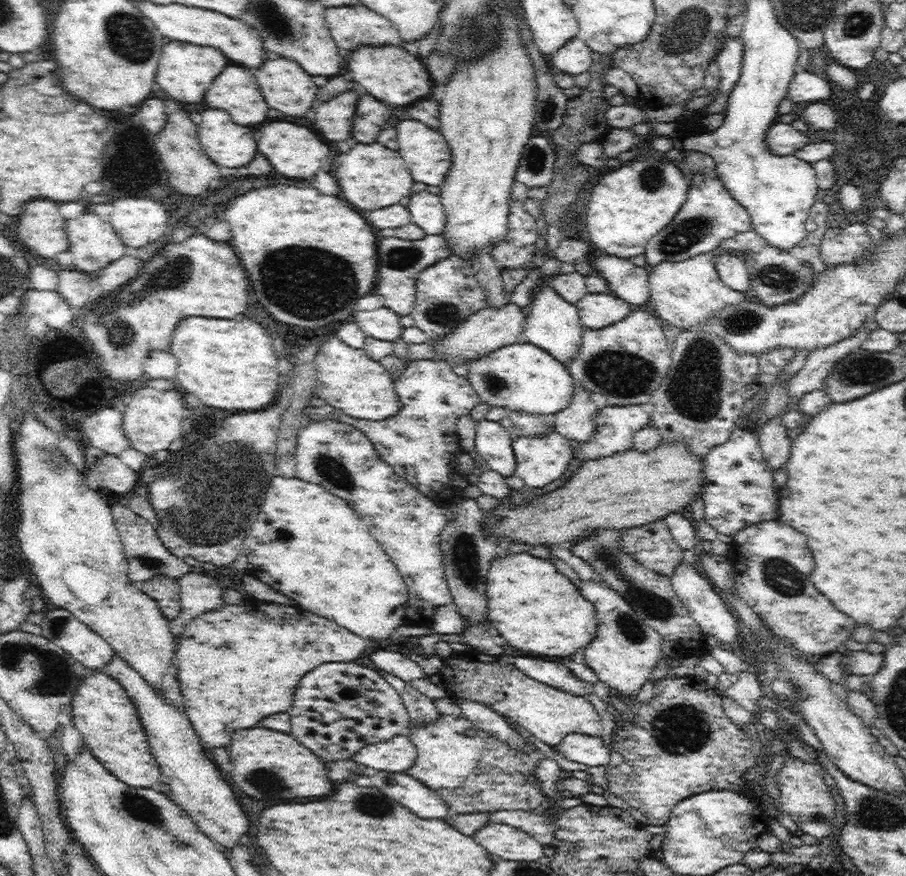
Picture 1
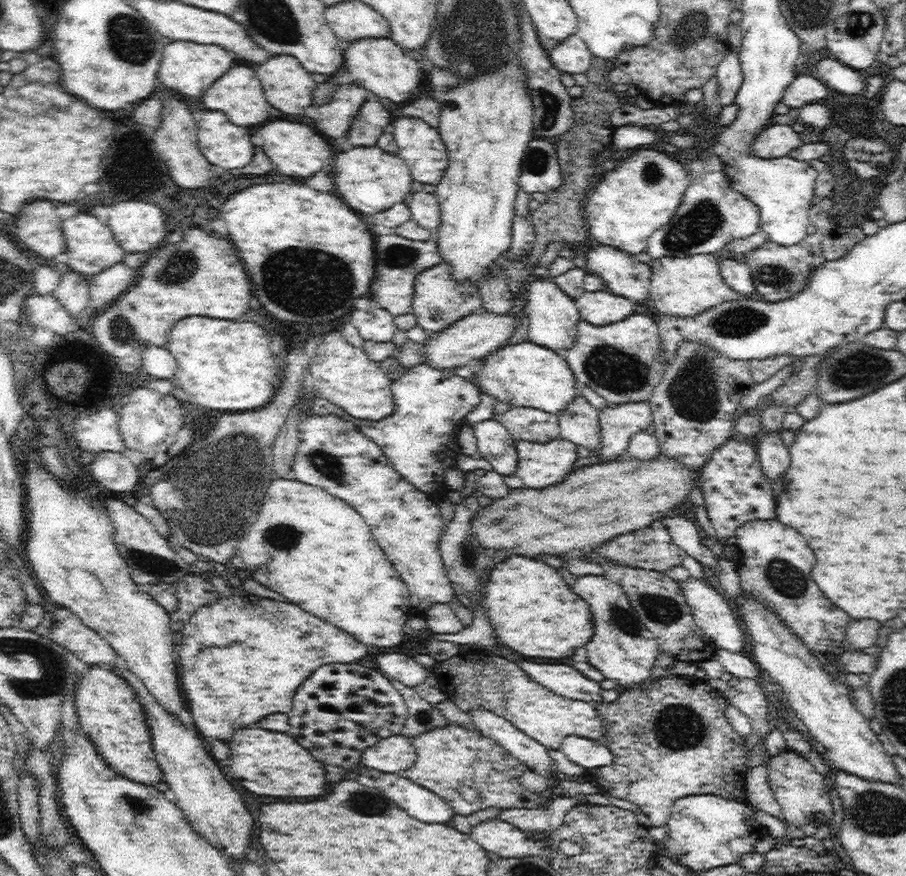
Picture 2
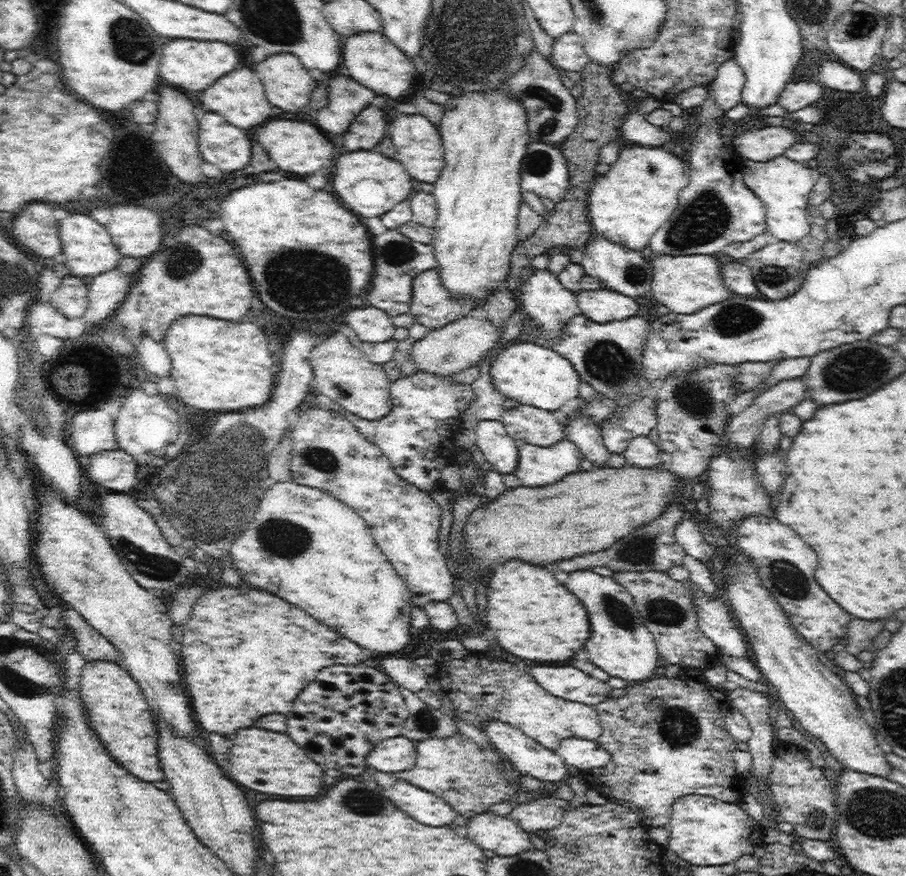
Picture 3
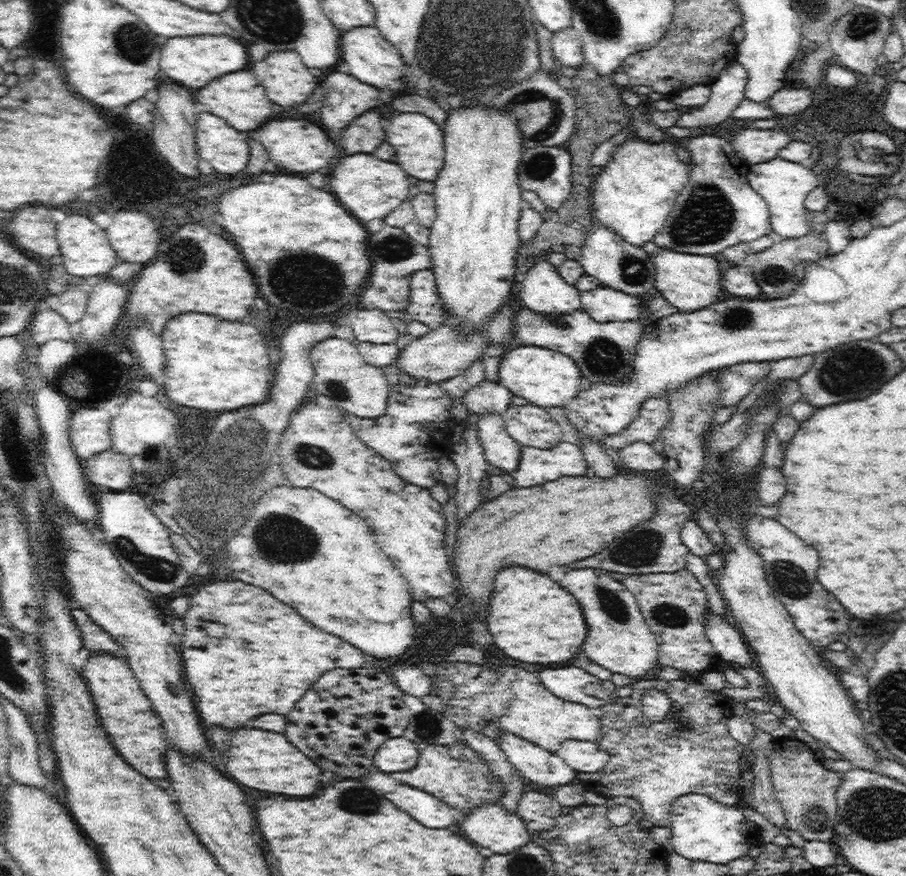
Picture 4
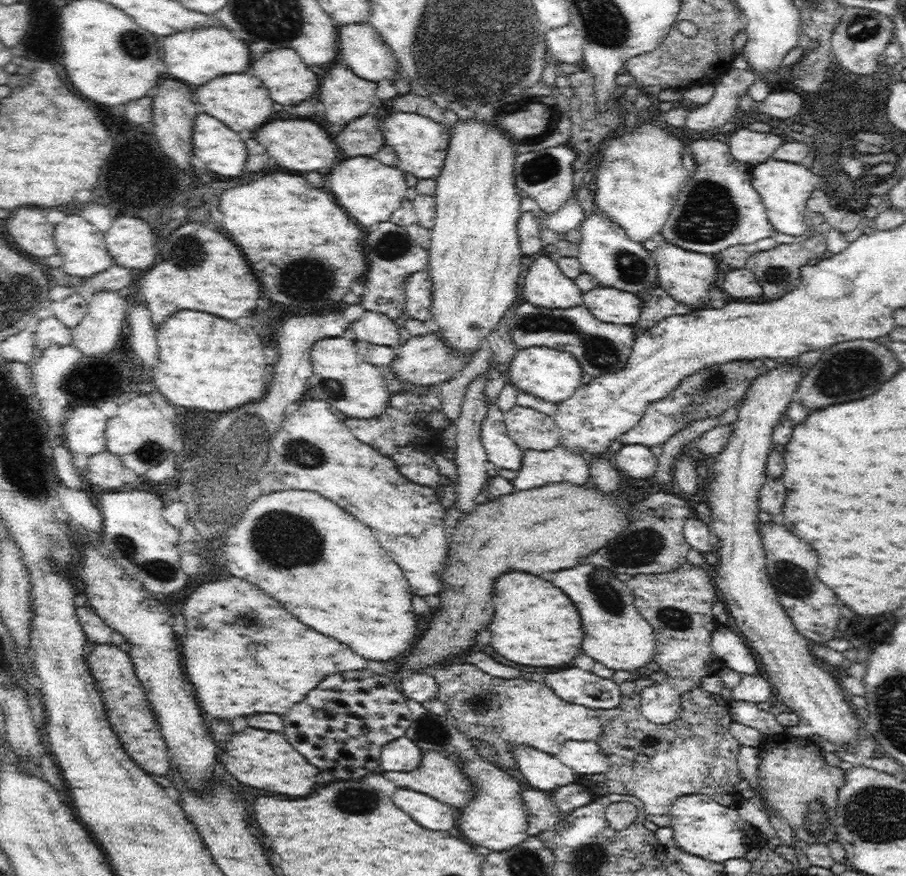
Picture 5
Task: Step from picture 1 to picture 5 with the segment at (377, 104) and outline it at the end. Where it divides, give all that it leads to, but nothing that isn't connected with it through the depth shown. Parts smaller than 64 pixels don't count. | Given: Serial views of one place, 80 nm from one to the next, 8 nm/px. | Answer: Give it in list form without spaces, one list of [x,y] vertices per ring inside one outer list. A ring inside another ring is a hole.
[[[366,114],[358,120],[352,120],[336,136],[336,142],[342,148],[346,158],[352,158],[352,156],[372,157],[385,145],[378,120],[372,114]]]

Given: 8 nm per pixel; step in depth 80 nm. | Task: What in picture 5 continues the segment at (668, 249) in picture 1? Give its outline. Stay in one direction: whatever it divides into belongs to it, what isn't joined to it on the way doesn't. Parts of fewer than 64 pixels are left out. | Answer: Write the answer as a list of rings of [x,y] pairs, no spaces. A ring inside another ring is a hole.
[[[717,138],[694,140],[688,148],[693,154],[695,170],[680,191],[657,239],[666,239],[684,250],[717,257],[729,246],[752,244],[776,236],[777,230],[769,221],[760,193],[750,181],[753,166],[736,160],[729,143]]]

